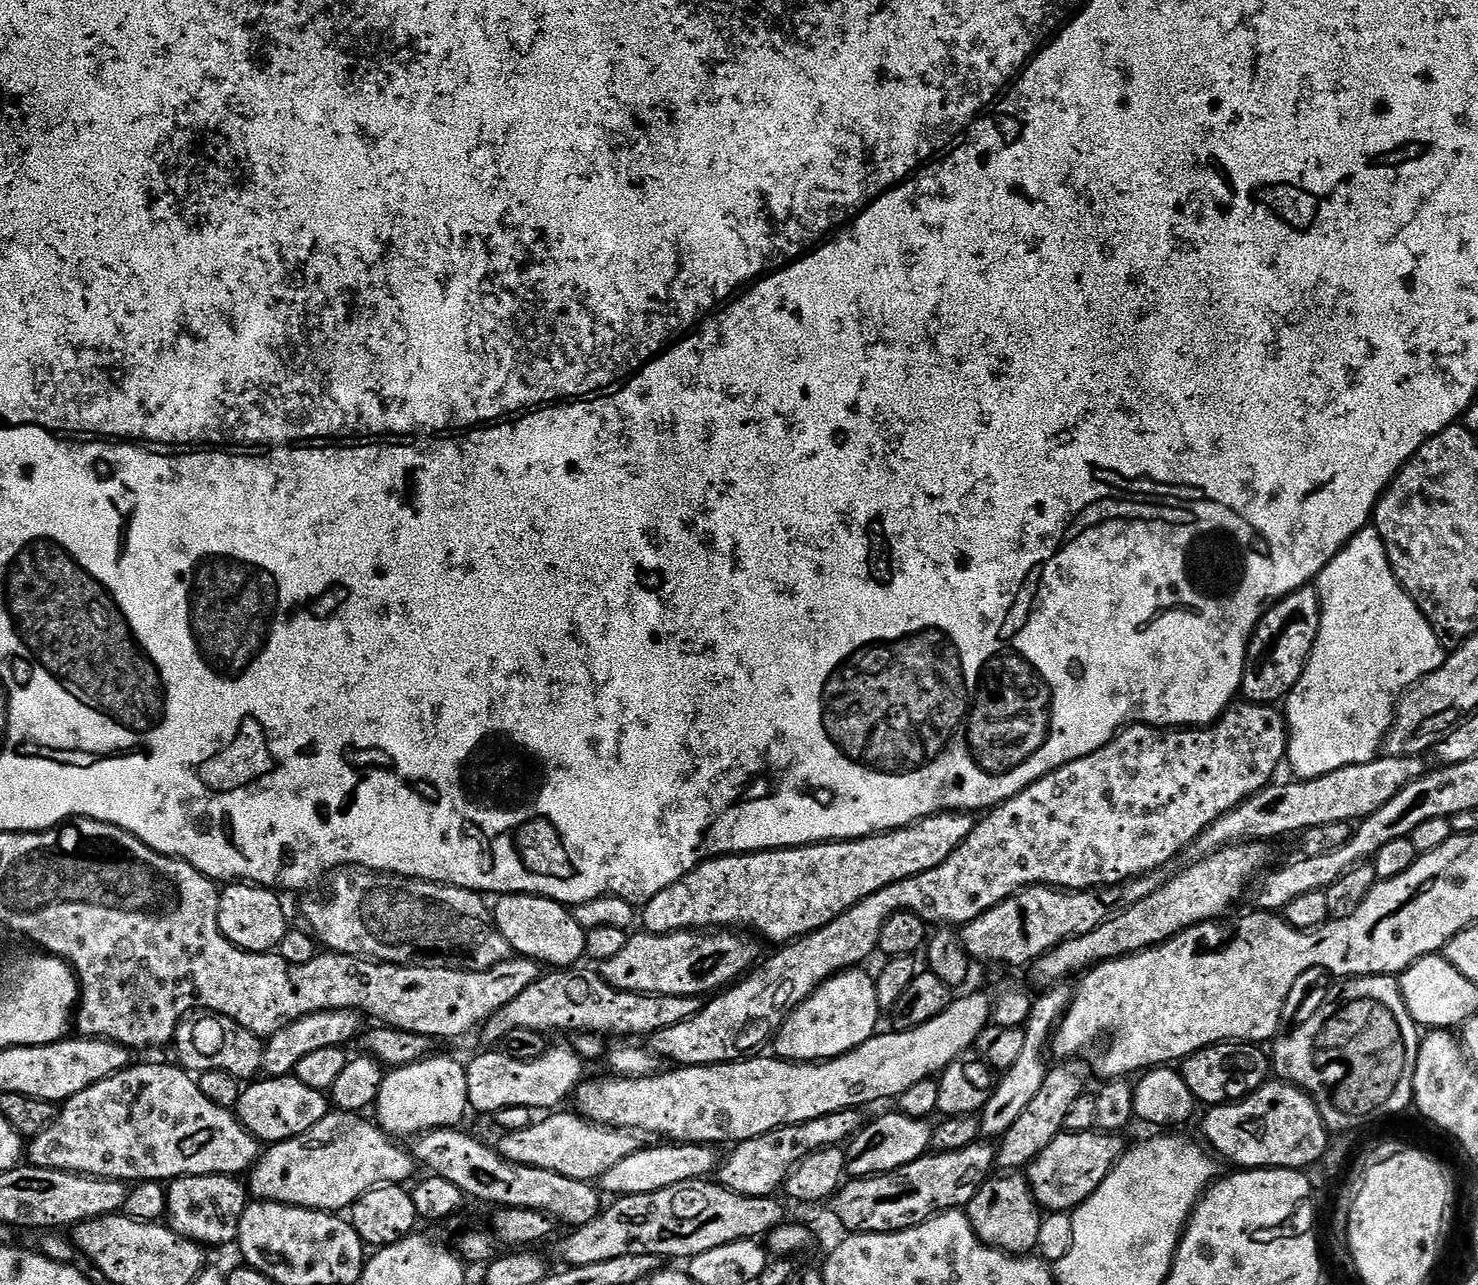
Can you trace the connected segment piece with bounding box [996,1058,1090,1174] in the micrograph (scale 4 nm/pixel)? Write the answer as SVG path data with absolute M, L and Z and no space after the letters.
M1083 1059L1065 1060L1055 1066L1049 1067L1048 1077L1042 1082L1042 1090L1038 1090L1038 1095L1027 1104L1025 1112L1017 1118L1014 1126L1010 1126L1010 1130L1006 1130L1006 1134L999 1137L996 1144L997 1169L1003 1170L1008 1174L1016 1174L1021 1170L1027 1169L1028 1164L1034 1162L1034 1158L1038 1158L1038 1154L1042 1154L1042 1150L1046 1150L1046 1146L1050 1146L1050 1142L1054 1142L1054 1138L1064 1131L1066 1114L1070 1111L1070 1106L1079 1096L1085 1095L1087 1088L1084 1087L1088 1084L1090 1069Z

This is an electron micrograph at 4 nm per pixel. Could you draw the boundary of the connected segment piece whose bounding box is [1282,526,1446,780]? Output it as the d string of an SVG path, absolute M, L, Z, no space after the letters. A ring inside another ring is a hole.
M1374 526L1363 528L1338 555L1320 571L1320 575L1314 581L1316 593L1320 595L1320 625L1316 641L1312 647L1312 653L1308 656L1306 666L1302 670L1302 678L1293 686L1292 691L1286 697L1282 712L1288 725L1288 750L1286 753L1287 767L1292 767L1291 775L1297 780L1313 780L1322 778L1322 774L1330 774L1334 770L1342 770L1342 766L1354 766L1362 762L1370 762L1381 755L1385 747L1388 734L1392 730L1392 721L1396 714L1396 706L1400 703L1400 697L1413 688L1423 676L1429 676L1438 666L1444 664L1446 655L1445 645L1436 636L1436 632L1430 626L1430 622L1418 610L1418 606L1406 594L1406 590L1398 582L1394 570L1388 561L1386 546Z

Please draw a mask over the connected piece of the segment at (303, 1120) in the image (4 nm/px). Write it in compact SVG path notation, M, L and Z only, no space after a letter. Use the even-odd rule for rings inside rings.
M296 1075L269 1076L249 1083L243 1089L234 1109L240 1124L261 1145L281 1144L295 1136L306 1134L330 1111L330 1100L318 1090L310 1090Z

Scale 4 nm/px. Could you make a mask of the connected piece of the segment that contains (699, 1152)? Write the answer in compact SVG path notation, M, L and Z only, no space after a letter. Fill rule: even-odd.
M664 1142L661 1145L661 1148L645 1146L639 1148L634 1154L630 1154L630 1158L622 1158L618 1166L606 1170L606 1174L600 1177L599 1187L605 1193L608 1191L609 1197L612 1198L637 1196L638 1194L650 1194L654 1190L666 1190L666 1186L678 1186L678 1182L703 1180L717 1171L718 1156L716 1160L717 1149L715 1147L683 1142Z

